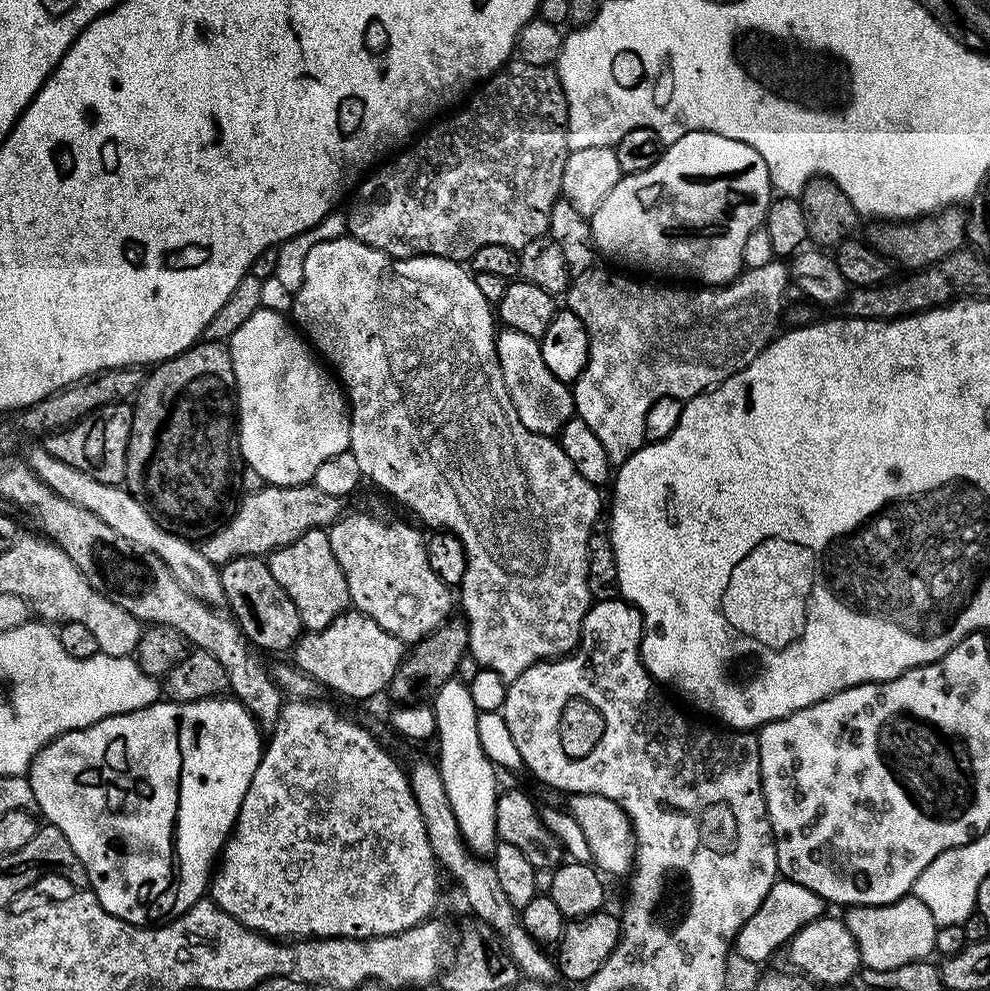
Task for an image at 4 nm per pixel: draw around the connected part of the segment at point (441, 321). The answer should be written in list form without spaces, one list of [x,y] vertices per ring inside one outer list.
[[[345,234],[318,242],[318,246],[310,246],[310,254],[306,254],[304,259],[302,286],[291,300],[291,319],[310,341],[311,347],[334,369],[346,393],[352,413],[348,447],[358,461],[361,477],[365,481],[373,480],[382,491],[389,492],[410,511],[416,512],[418,519],[429,524],[429,529],[453,532],[462,542],[468,561],[466,574],[458,586],[458,604],[464,607],[462,616],[468,621],[468,652],[471,656],[481,668],[494,670],[494,674],[510,682],[532,664],[554,660],[574,651],[580,642],[582,622],[594,603],[588,585],[588,543],[600,516],[601,489],[586,482],[586,478],[574,470],[574,462],[566,458],[553,437],[539,436],[522,426],[522,418],[518,418],[518,410],[514,410],[514,402],[510,402],[510,390],[506,390],[506,378],[502,378],[502,366],[498,362],[498,320],[493,305],[482,298],[475,275],[463,263],[441,256],[388,256],[382,250],[374,250],[374,246],[366,246]]]

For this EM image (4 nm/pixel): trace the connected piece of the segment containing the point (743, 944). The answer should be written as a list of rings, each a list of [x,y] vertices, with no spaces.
[[[777,879],[766,894],[766,898],[762,898],[762,906],[758,906],[758,910],[736,935],[735,955],[740,955],[742,959],[749,960],[752,964],[760,964],[763,960],[770,959],[806,925],[821,919],[825,915],[824,908],[826,909],[826,901],[818,894],[814,894],[814,890],[806,890],[806,886],[798,886],[798,882],[793,880]]]

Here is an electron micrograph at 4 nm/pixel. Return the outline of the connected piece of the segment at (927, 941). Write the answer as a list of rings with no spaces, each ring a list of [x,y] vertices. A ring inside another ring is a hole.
[[[914,894],[881,907],[853,905],[844,916],[847,928],[859,947],[861,965],[874,970],[890,970],[924,960],[935,951],[934,934],[938,927],[930,910]]]

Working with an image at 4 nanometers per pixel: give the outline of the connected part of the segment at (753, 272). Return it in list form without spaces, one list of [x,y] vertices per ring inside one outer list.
[[[775,259],[766,266],[741,271],[740,275],[728,284],[700,286],[695,289],[697,292],[691,292],[688,288],[663,288],[660,284],[643,284],[642,281],[631,280],[630,277],[623,276],[620,272],[611,272],[608,268],[600,267],[593,266],[588,272],[579,273],[569,283],[566,293],[566,299],[568,299],[567,311],[578,314],[578,318],[582,318],[582,326],[586,326],[586,334],[588,335],[588,361],[582,370],[582,374],[571,385],[572,403],[575,415],[580,416],[582,422],[586,422],[586,426],[590,426],[590,430],[594,430],[598,442],[602,442],[602,447],[606,450],[610,462],[614,466],[619,466],[625,464],[639,448],[644,447],[646,443],[644,439],[646,410],[650,410],[650,406],[654,406],[654,402],[658,402],[658,398],[673,396],[687,402],[692,397],[700,395],[701,392],[707,392],[710,388],[717,388],[719,384],[726,382],[726,378],[746,370],[746,366],[750,366],[750,362],[754,362],[754,358],[758,358],[760,351],[770,343],[781,327],[781,325],[779,326],[780,316],[782,320],[782,313],[786,308],[784,295],[787,294],[788,288],[790,290],[789,265]]]

